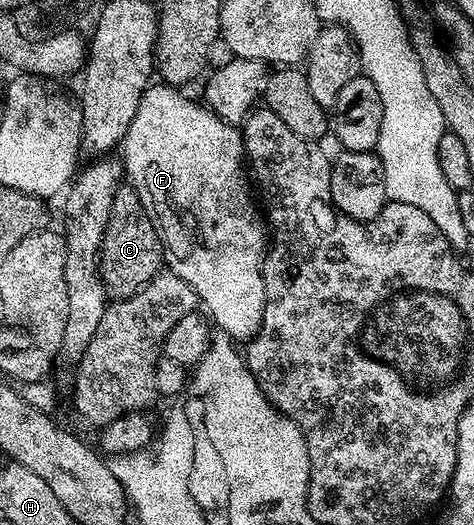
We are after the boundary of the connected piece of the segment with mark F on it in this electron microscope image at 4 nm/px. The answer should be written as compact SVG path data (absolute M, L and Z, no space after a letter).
M149 85L149 87L144 90L144 96L138 105L138 111L134 113L134 121L130 121L130 129L126 133L126 137L123 141L122 152L124 151L124 155L122 154L122 162L127 182L138 193L138 197L146 209L146 213L150 217L150 221L158 233L160 243L164 247L164 261L167 270L173 271L178 277L182 277L182 281L186 281L186 285L190 285L190 289L194 289L199 306L201 308L205 307L203 310L206 312L207 318L211 320L213 324L216 322L219 326L217 328L223 334L230 336L235 342L247 343L256 335L258 329L262 325L262 313L264 312L264 302L266 301L266 293L264 292L266 219L258 203L258 208L256 208L256 203L252 200L253 188L250 186L250 179L246 174L244 136L235 126L227 123L226 120L220 119L219 116L217 116L211 108L205 106L203 102L197 101L197 103L195 103L194 100L187 99L187 97L180 92L183 90L177 89L172 85L159 86L160 87Z

